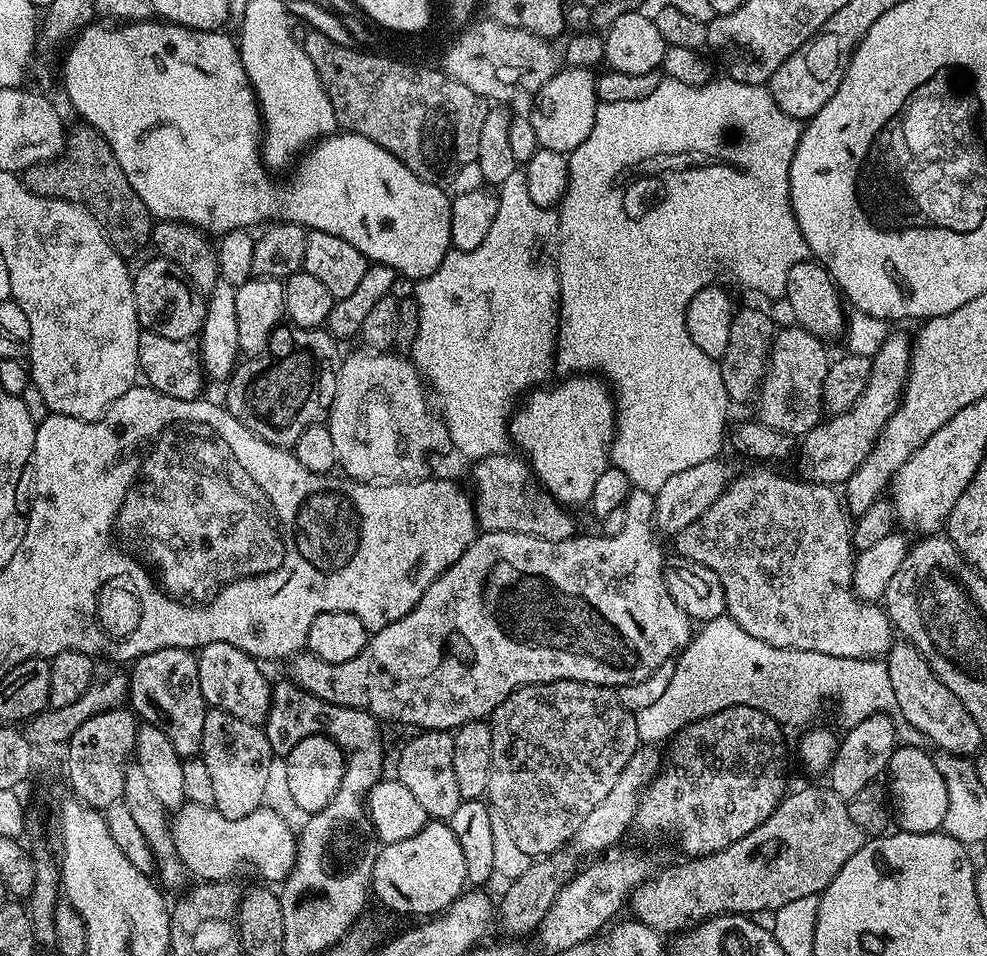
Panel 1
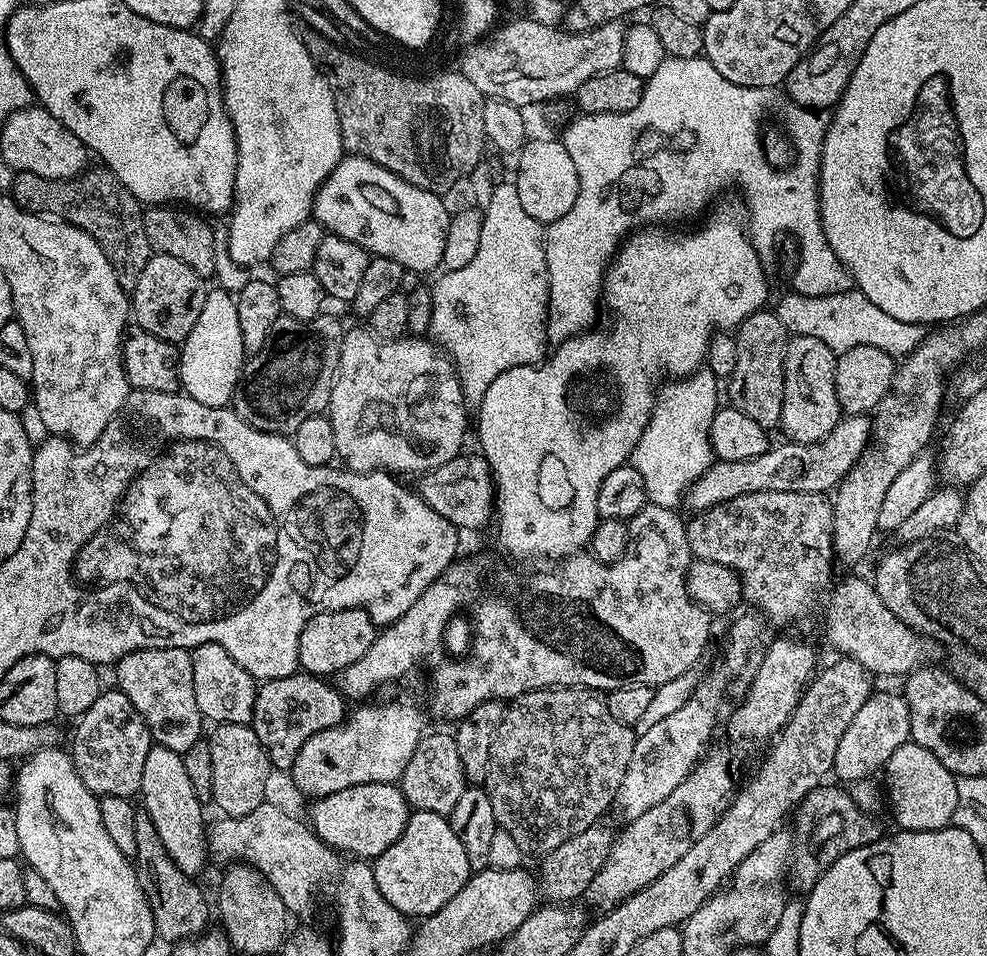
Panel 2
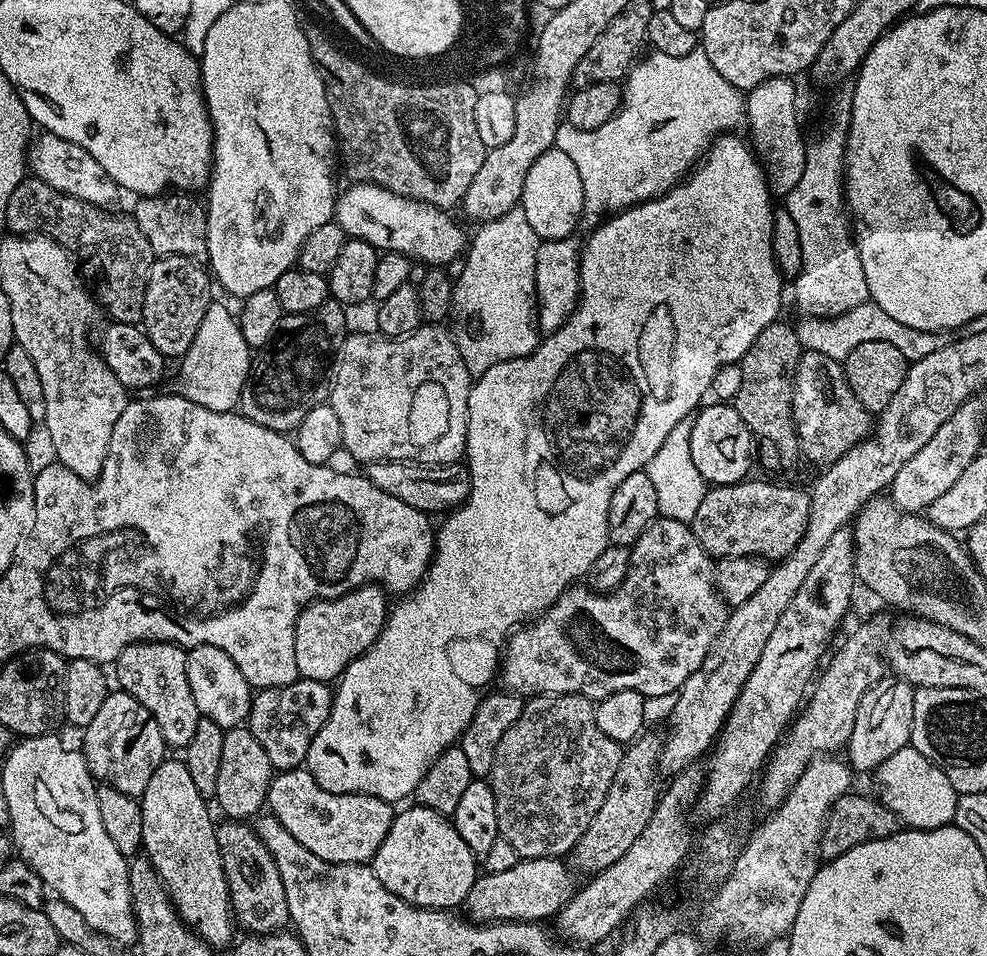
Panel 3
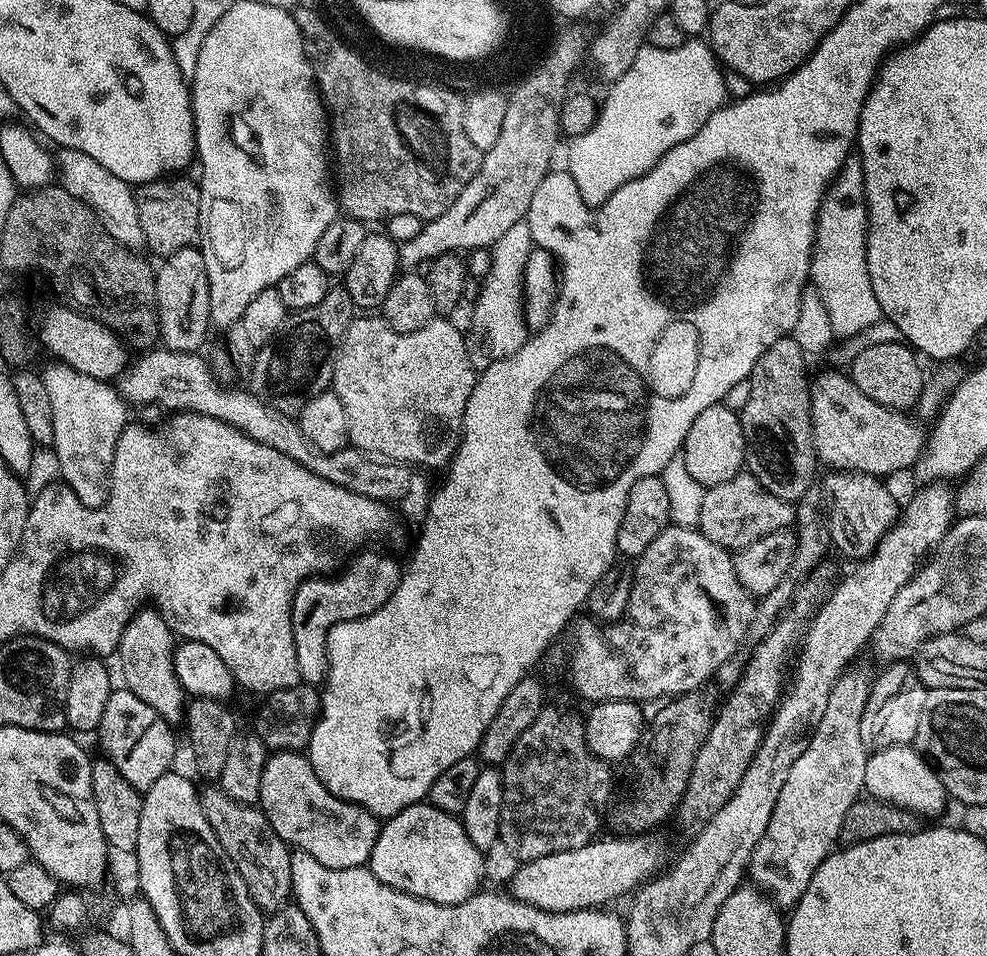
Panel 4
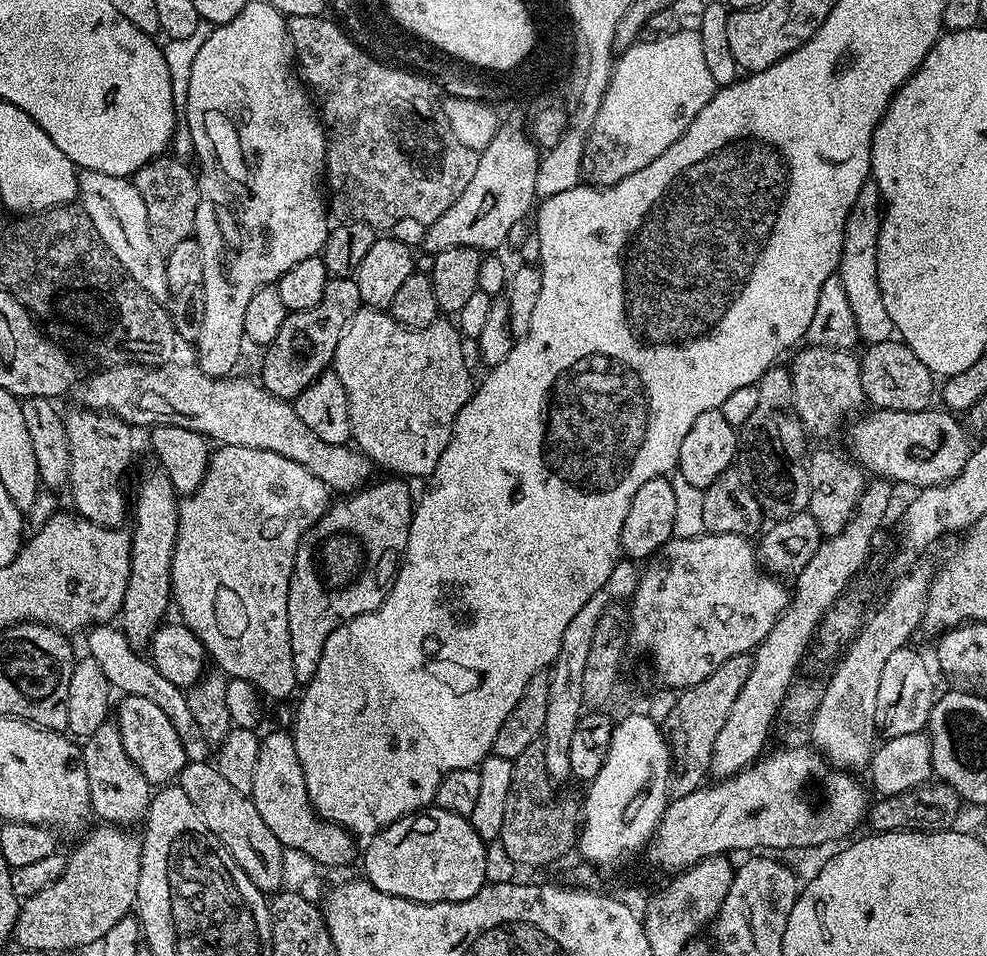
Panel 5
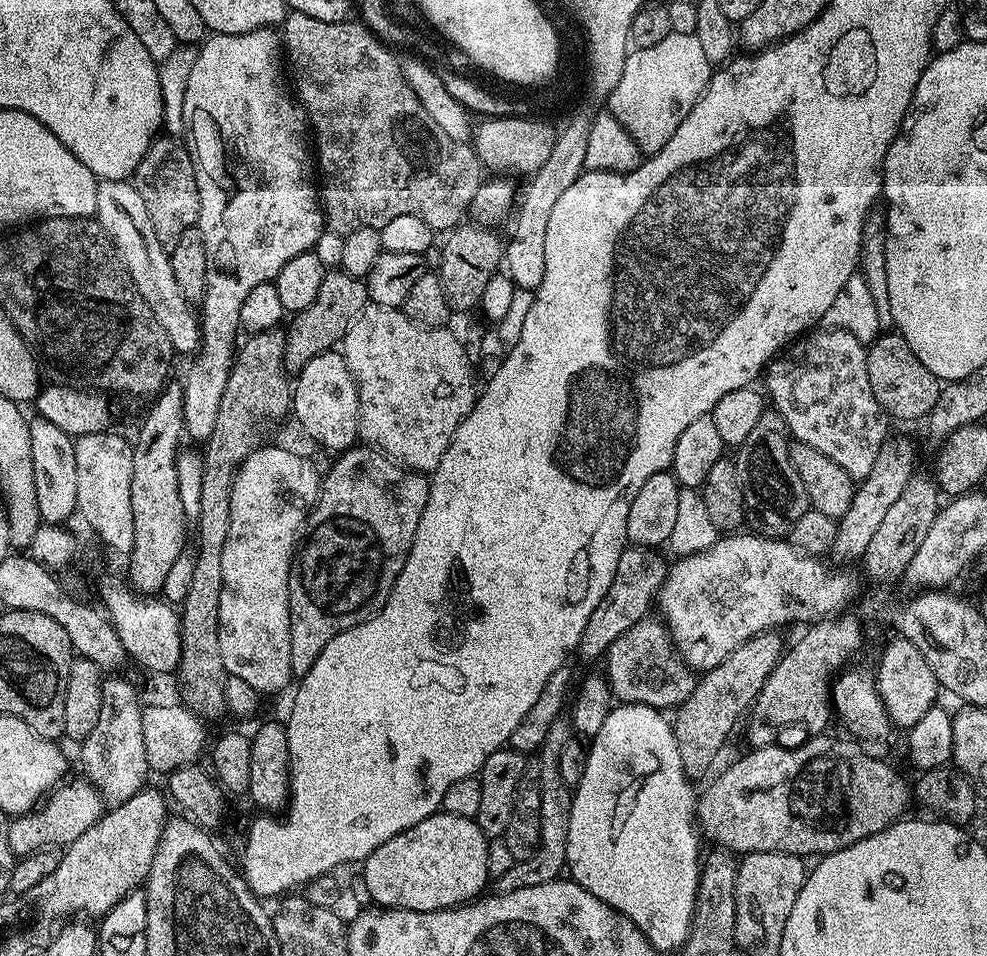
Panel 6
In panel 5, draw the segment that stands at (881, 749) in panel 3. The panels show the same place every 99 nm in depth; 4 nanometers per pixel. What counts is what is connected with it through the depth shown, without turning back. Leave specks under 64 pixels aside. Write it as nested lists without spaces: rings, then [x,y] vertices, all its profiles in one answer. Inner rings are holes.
[[[909,646],[894,650],[882,670],[882,682],[878,682],[876,726],[885,737],[924,732],[928,727],[938,689],[932,685],[932,672],[927,662],[914,648]]]

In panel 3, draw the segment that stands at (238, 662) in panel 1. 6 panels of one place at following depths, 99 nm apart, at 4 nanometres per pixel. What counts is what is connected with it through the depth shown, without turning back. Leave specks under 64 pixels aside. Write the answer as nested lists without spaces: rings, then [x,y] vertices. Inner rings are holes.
[[[200,644],[187,649],[186,679],[190,682],[190,694],[194,694],[194,706],[198,706],[201,717],[218,722],[225,730],[241,727],[247,721],[248,711],[252,705],[254,689],[246,682],[242,670],[234,666],[234,658],[218,646]]]

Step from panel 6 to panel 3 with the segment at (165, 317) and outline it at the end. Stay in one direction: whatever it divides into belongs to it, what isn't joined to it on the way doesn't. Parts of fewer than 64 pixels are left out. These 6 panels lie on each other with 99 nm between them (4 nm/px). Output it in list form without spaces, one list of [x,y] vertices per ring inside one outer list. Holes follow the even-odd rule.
[[[44,132],[31,141],[26,152],[26,164],[31,175],[37,180],[46,182],[46,186],[54,186],[62,194],[70,194],[70,198],[78,198],[82,202],[90,202],[94,206],[107,209],[118,195],[116,183],[94,162],[91,154],[86,154],[82,146],[74,142],[66,142],[66,138],[58,138],[58,134]]]

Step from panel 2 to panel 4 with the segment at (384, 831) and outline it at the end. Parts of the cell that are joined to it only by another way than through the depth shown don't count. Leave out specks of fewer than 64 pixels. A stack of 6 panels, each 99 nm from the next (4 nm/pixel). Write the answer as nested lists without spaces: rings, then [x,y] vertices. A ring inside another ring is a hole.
[[[303,751],[273,752],[268,757],[262,770],[262,786],[258,801],[260,811],[264,812],[279,838],[293,849],[310,854],[310,858],[318,858],[322,866],[330,866],[334,870],[347,868],[363,868],[372,857],[374,842],[378,842],[378,834],[382,827],[381,821],[370,810],[360,804],[351,804],[326,790],[314,774],[308,757]]]

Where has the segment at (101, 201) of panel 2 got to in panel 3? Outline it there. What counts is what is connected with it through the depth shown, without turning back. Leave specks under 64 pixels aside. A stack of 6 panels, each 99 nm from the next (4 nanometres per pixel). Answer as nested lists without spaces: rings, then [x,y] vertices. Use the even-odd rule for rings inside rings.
[[[25,178],[21,184],[14,186],[10,202],[6,202],[3,223],[12,234],[49,236],[58,241],[62,247],[79,257],[85,273],[88,271],[94,279],[100,280],[96,288],[94,284],[94,295],[99,307],[103,311],[105,308],[117,324],[139,325],[144,319],[142,306],[154,253],[150,242],[146,242],[146,234],[138,230],[131,215],[111,216],[110,213],[90,202],[70,198],[70,194],[54,190],[54,186],[46,186],[46,182]]]

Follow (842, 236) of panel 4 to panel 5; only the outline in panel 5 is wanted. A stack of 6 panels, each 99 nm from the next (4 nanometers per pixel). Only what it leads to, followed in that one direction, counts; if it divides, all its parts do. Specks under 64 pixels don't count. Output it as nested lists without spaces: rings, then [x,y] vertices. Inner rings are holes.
[[[874,182],[866,183],[862,186],[844,227],[844,245],[838,269],[857,324],[859,339],[865,345],[886,342],[894,336],[890,314],[886,314],[886,306],[882,306],[882,290],[878,290],[878,234],[881,219],[882,201],[878,186]]]

